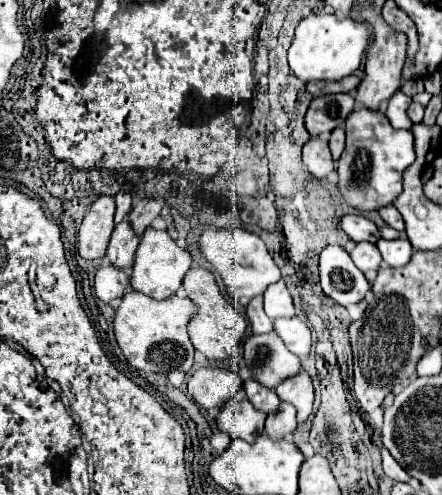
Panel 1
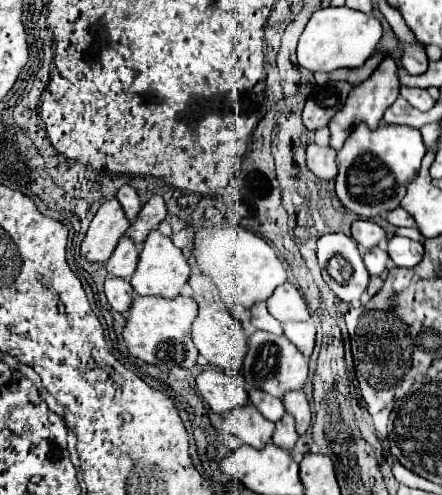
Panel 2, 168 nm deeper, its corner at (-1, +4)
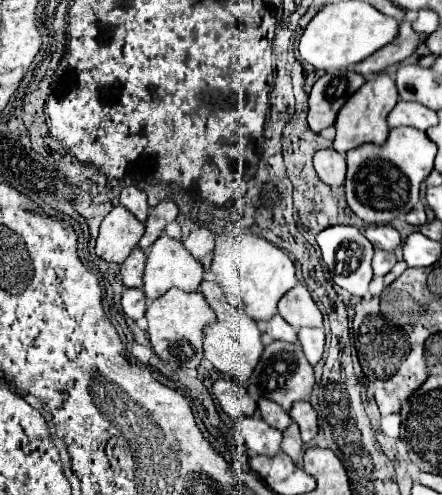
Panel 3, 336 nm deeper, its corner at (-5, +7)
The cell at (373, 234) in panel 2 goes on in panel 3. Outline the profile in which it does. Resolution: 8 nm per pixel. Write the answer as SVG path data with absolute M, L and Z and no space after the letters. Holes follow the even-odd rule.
M370 224L362 228L364 236L368 236L370 244L378 250L392 252L396 246L400 246L400 234L390 224Z

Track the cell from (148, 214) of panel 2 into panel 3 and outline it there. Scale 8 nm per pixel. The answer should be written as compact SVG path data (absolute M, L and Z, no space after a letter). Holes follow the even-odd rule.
M162 200L160 204L156 204L156 206L150 210L150 214L148 214L146 232L144 232L142 240L138 242L138 246L146 252L146 250L154 244L154 240L162 234L164 226L166 226L168 222L172 222L176 216L178 216L178 206L176 206L172 200Z

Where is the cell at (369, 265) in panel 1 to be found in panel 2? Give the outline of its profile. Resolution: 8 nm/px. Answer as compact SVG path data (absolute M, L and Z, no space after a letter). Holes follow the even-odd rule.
M372 247L364 253L364 263L366 263L366 269L372 277L384 275L384 271L388 269L388 261L390 261L390 257L382 247Z

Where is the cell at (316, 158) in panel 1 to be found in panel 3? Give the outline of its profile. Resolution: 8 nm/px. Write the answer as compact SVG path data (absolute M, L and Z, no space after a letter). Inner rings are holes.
M324 148L314 154L314 168L322 182L332 186L342 186L346 176L346 158L334 148Z

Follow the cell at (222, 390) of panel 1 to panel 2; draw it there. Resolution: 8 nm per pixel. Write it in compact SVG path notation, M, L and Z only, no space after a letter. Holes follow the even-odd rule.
M204 369L196 377L202 399L216 413L228 413L232 409L248 405L248 393L238 373L226 373L220 369Z

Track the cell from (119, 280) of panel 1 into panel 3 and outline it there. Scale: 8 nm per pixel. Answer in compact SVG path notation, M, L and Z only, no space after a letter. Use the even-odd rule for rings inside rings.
M124 288L122 292L122 308L132 318L138 320L146 312L146 296L140 288Z

